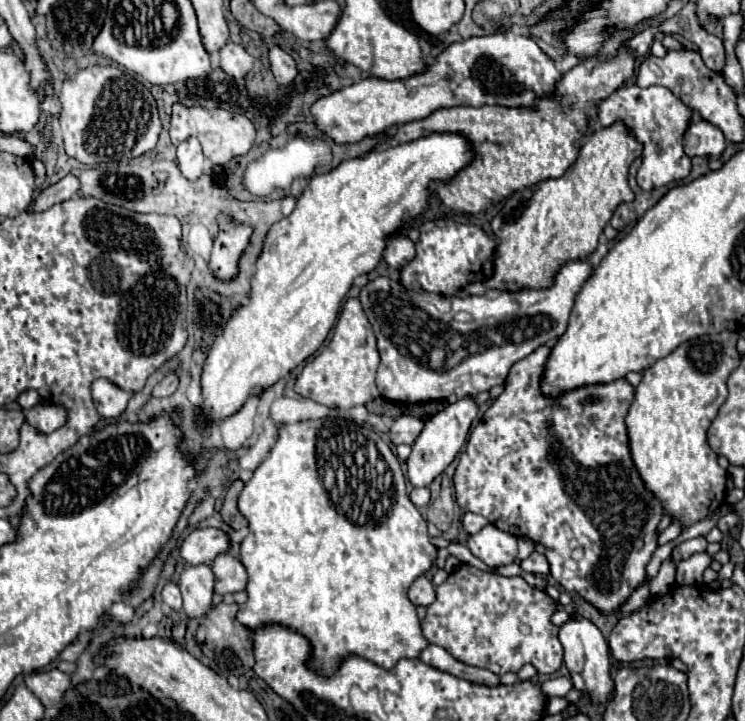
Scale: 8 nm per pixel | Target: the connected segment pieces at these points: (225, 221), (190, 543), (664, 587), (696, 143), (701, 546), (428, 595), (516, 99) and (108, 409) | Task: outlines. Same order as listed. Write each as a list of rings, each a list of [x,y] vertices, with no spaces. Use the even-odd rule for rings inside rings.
[[[224,215],[218,217],[218,223],[220,223],[220,233],[214,239],[210,269],[220,279],[232,279],[238,271],[238,257],[246,249],[252,229],[248,225],[234,223]]]
[[[196,529],[180,545],[180,559],[188,565],[212,565],[214,557],[228,549],[228,535],[220,529]]]
[[[664,561],[658,575],[652,577],[650,581],[650,593],[654,597],[662,597],[674,589],[674,575],[676,575],[676,565],[672,561]]]
[[[708,121],[690,123],[684,133],[684,153],[688,157],[698,157],[698,155],[720,157],[724,145],[726,145],[724,133]]]
[[[694,537],[694,539],[682,541],[682,543],[678,543],[678,545],[674,547],[672,559],[674,559],[674,563],[680,563],[680,561],[684,561],[686,557],[690,557],[690,555],[694,555],[694,553],[706,551],[706,545],[708,545],[706,537]]]
[[[418,577],[412,587],[408,589],[408,599],[416,605],[416,607],[428,607],[436,601],[436,591],[434,585],[426,579],[426,577]]]
[[[508,29],[496,35],[452,43],[438,55],[436,63],[418,77],[398,81],[362,79],[360,83],[334,91],[332,95],[318,99],[310,107],[310,115],[314,117],[316,129],[322,135],[332,137],[336,145],[358,143],[388,127],[424,119],[440,107],[500,105],[534,109],[536,99],[554,99],[558,95],[560,79],[562,73],[556,69],[554,59],[548,57],[532,37]]]
[[[94,379],[90,389],[92,389],[94,405],[104,419],[118,419],[126,411],[126,405],[132,397],[132,393],[118,389],[106,379]]]

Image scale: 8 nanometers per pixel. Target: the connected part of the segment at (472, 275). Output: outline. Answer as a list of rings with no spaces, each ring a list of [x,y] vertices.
[[[428,221],[420,227],[420,239],[416,243],[416,257],[400,269],[400,283],[406,289],[420,285],[424,291],[440,293],[440,295],[454,295],[462,287],[474,281],[484,281],[486,271],[484,265],[490,265],[490,275],[494,269],[494,253],[496,241],[492,241],[484,229],[476,225],[464,225],[456,221]]]

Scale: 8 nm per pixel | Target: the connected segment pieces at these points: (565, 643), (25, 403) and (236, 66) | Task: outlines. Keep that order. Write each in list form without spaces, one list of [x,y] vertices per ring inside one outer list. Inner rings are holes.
[[[578,617],[576,621],[570,621],[560,627],[560,643],[564,647],[564,663],[570,671],[574,689],[580,689],[588,697],[588,701],[594,705],[610,701],[614,697],[614,681],[610,677],[608,643],[602,637],[600,629],[588,619]]]
[[[32,389],[26,391],[26,393],[22,393],[22,395],[18,397],[18,405],[20,405],[22,409],[32,409],[32,407],[38,405],[38,403],[40,403],[40,397],[38,397],[38,393],[34,393]]]
[[[228,43],[220,49],[220,69],[234,79],[244,79],[252,69],[252,57],[242,45]]]

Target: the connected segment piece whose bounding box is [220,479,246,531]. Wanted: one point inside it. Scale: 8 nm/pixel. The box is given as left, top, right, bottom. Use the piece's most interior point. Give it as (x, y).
(229, 511)

